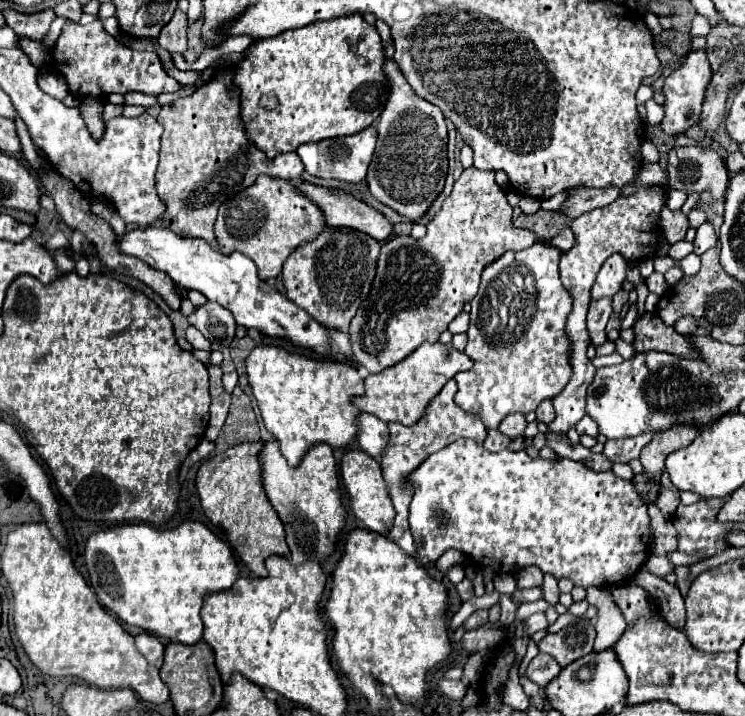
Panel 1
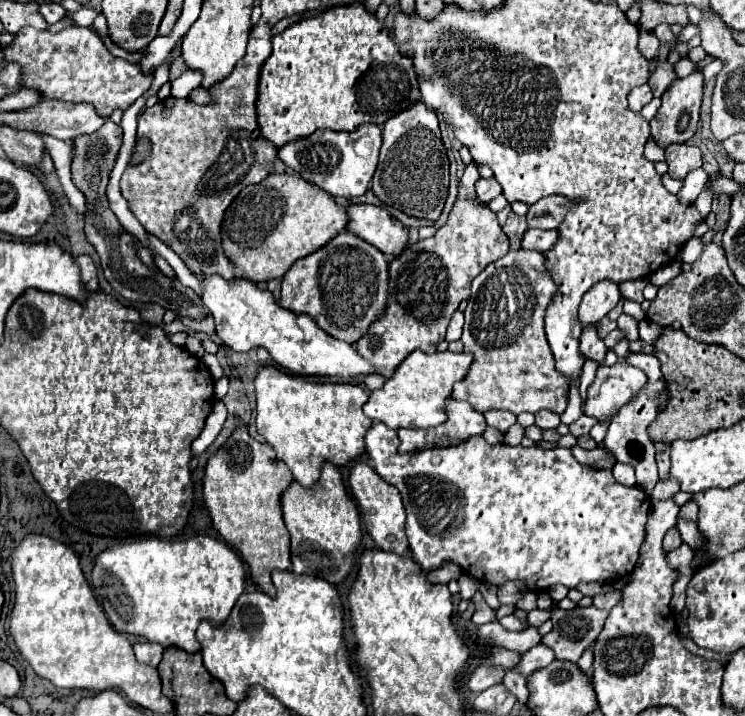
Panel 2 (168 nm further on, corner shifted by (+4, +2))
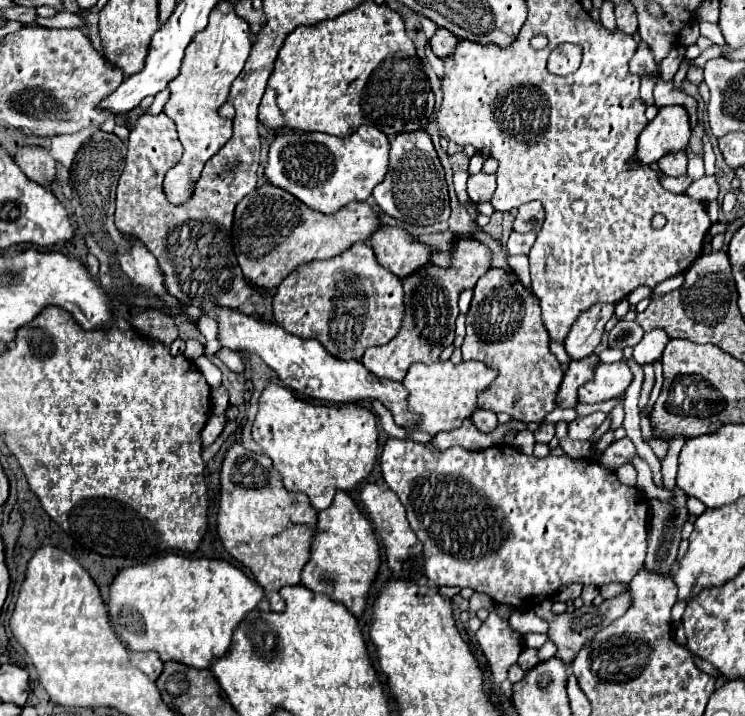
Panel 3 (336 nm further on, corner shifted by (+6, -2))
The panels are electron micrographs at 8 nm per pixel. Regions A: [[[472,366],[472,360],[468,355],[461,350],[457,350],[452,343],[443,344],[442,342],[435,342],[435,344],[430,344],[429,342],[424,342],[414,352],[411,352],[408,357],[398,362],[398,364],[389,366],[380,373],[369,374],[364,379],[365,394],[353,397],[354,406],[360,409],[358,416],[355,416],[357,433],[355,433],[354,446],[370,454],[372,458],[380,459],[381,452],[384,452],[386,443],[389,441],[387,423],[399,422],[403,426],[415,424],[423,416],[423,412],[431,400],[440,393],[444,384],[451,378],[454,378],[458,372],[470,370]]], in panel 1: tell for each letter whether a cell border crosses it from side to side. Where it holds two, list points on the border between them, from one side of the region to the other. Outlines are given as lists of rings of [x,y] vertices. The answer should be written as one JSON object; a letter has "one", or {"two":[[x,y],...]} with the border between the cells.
{"A":{"two":[[360,411],[371,413],[387,422]]}}

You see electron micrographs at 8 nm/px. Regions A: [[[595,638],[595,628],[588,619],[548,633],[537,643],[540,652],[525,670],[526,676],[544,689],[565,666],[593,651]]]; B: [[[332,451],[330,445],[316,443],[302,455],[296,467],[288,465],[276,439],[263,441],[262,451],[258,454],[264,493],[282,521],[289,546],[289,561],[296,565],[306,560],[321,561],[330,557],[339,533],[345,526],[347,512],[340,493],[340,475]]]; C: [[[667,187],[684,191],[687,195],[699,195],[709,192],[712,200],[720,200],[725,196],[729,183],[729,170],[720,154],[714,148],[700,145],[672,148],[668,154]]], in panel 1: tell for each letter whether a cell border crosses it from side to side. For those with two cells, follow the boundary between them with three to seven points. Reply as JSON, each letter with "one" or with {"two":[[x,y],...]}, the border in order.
{"A":{"two":[[540,651],[549,653],[562,669]]},"B":"one","C":"one"}

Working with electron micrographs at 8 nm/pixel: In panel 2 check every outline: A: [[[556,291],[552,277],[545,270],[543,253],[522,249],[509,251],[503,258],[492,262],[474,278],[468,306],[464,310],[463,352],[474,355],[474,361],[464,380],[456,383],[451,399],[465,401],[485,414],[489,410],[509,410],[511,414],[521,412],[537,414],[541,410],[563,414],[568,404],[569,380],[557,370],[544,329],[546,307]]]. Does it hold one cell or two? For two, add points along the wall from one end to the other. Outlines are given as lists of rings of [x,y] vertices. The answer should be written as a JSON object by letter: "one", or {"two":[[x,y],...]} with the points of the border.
{"A":"one"}

